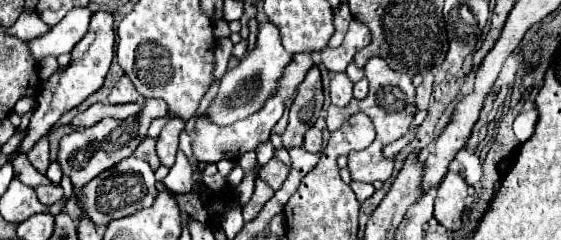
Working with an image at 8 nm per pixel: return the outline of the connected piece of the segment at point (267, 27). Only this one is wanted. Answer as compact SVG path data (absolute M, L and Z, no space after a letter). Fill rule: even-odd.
M271 22L261 24L259 26L259 34L257 34L255 50L249 52L247 58L241 60L241 64L237 68L225 72L225 76L221 78L219 94L215 96L211 106L207 108L213 114L213 122L229 124L229 122L235 122L237 118L245 118L245 116L253 114L253 110L257 106L261 106L261 102L265 100L267 92L273 88L275 76L279 76L281 68L287 66L289 60L291 60L291 54L281 46L281 38L279 38L277 26L273 26ZM271 70L275 70L275 74Z

